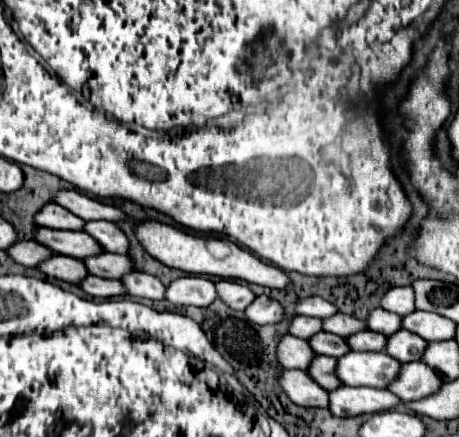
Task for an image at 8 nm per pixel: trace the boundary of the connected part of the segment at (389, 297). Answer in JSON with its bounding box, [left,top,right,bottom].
[382,286,416,316]

